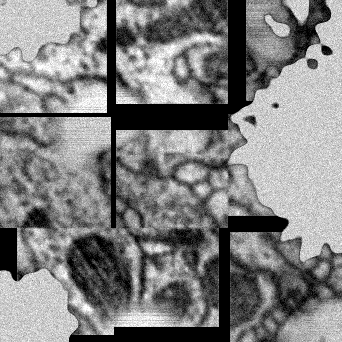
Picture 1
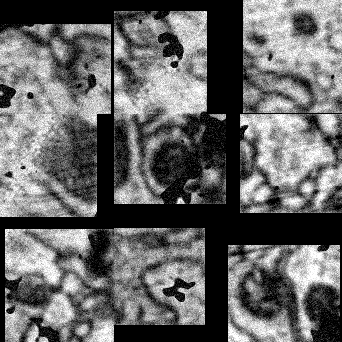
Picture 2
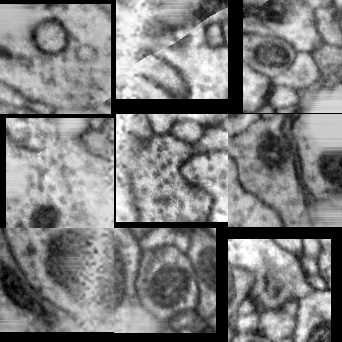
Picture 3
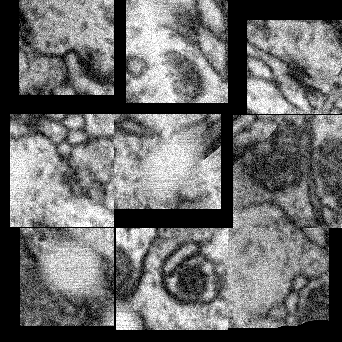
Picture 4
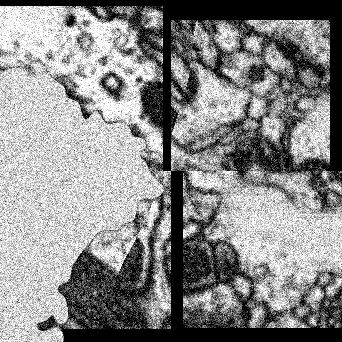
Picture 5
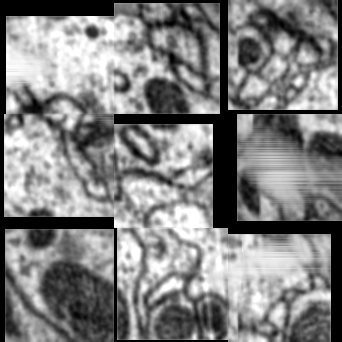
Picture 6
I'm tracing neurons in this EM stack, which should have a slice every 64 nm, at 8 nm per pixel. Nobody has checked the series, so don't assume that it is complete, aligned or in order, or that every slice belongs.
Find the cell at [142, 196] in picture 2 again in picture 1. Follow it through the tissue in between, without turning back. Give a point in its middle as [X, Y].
[92, 245]

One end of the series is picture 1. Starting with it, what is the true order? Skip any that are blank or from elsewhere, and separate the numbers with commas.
1, 3, 2, 6, 5, 4

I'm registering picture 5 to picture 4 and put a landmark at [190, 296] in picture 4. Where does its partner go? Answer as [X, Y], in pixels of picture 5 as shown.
[194, 277]

